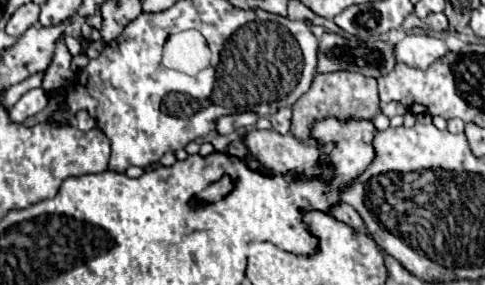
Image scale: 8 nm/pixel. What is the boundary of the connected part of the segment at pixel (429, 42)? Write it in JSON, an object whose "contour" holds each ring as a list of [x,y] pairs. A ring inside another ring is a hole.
{"contour":[[[407,35],[403,41],[399,41],[395,47],[395,59],[399,63],[405,63],[409,67],[427,69],[433,61],[443,57],[447,53],[447,45],[441,39],[429,37],[429,35]]]}

